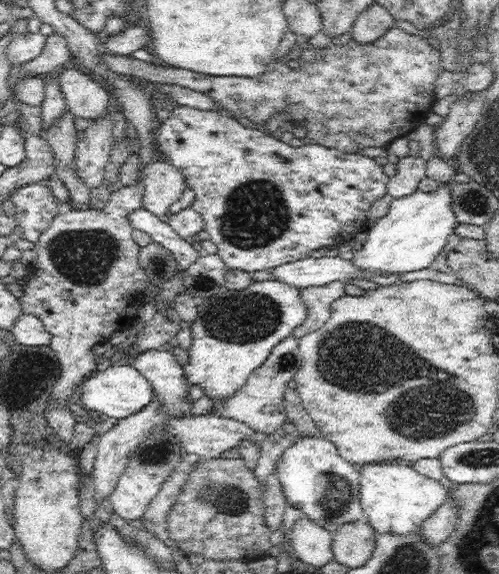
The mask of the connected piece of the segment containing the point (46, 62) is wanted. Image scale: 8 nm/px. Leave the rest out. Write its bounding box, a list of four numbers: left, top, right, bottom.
[19,32,74,77]

